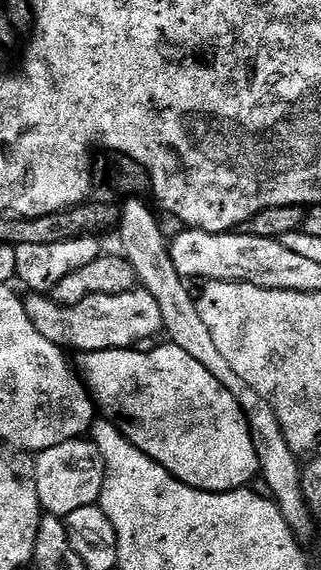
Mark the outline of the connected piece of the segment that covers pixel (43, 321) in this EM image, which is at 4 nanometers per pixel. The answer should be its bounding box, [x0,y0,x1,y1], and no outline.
[23,287,163,353]

